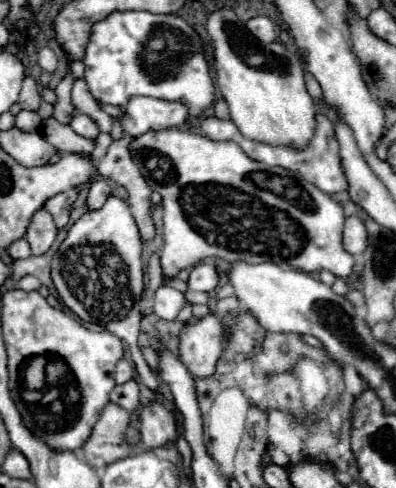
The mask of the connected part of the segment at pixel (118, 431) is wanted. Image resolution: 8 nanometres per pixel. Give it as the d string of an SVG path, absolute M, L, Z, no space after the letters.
M108 403L98 423L92 429L82 453L92 467L104 467L132 453L132 447L124 441L124 431L130 423L130 413L122 407Z

